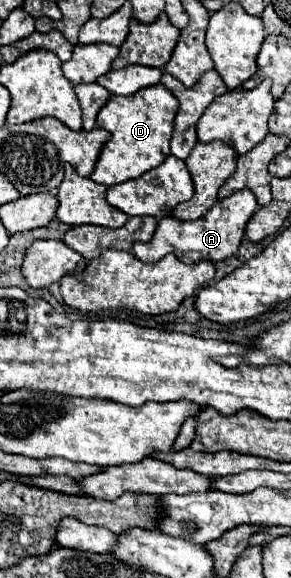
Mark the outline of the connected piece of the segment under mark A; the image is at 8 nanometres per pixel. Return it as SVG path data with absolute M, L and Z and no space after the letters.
M242 189L228 199L216 201L216 205L198 221L178 221L174 217L164 217L158 221L156 233L148 243L134 243L132 253L142 261L142 263L152 263L160 261L164 255L174 253L182 263L200 263L200 261L222 261L232 255L236 255L240 241L244 237L244 227L252 213L258 209L256 197L252 191Z

